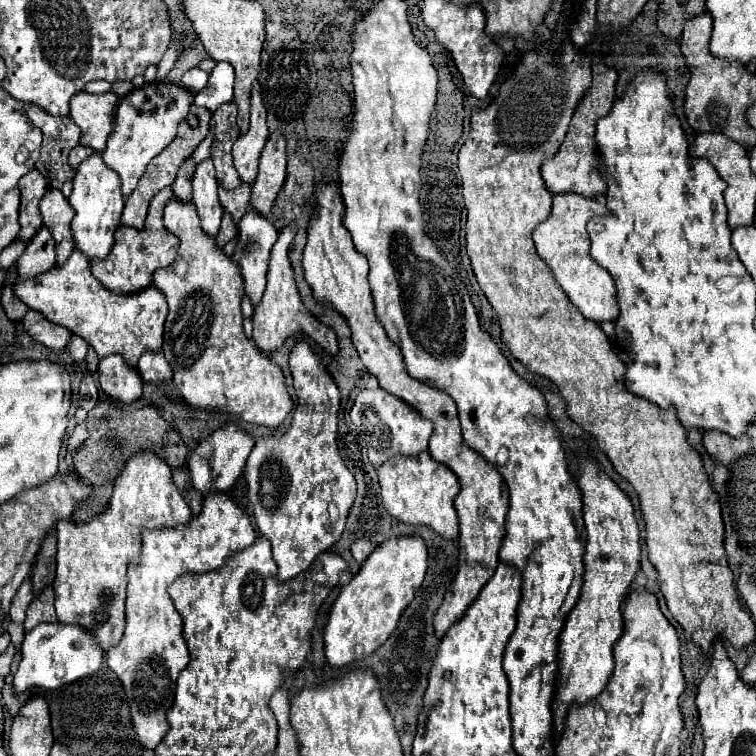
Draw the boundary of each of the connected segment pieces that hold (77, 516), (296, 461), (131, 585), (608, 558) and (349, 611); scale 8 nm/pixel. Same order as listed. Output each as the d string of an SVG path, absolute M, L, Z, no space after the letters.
M98 402L86 418L90 436L84 442L84 446L80 448L80 452L74 456L74 470L76 474L88 484L92 486L92 496L90 500L86 500L86 506L78 506L74 510L72 520L76 520L76 524L82 524L84 520L92 520L94 516L98 516L98 512L102 514L102 510L106 510L110 496L112 496L112 488L116 478L122 472L122 466L140 452L152 452L156 456L162 456L162 460L166 460L166 464L176 470L182 468L188 456L188 448L182 442L180 434L174 430L172 424L168 424L160 412L156 410L156 406L144 406L136 412L128 412L124 408L118 408L118 404L114 402Z
M298 342L292 348L290 372L297 396L292 426L276 438L258 440L246 464L248 500L258 532L272 544L280 582L308 570L318 554L338 542L356 500L356 480L344 466L336 446L338 386L306 342Z
M210 496L210 500L204 500L200 516L192 518L186 528L142 532L140 564L128 570L124 638L106 654L108 668L120 678L126 690L134 732L142 748L154 750L166 736L170 728L166 712L174 702L176 680L190 662L182 638L182 620L166 588L180 576L220 570L234 552L248 548L254 540L256 532L248 516L228 496Z
M576 456L574 464L580 464L582 460L584 472L574 472L574 476L584 498L584 582L580 598L568 614L558 638L558 684L552 704L554 738L562 734L572 704L586 704L606 688L614 670L612 648L624 630L620 606L630 592L630 582L640 570L640 530L630 498L600 470L596 462Z
M400 536L398 540L386 540L384 544L380 544L362 564L360 572L342 588L340 596L336 598L328 624L324 628L324 654L330 666L334 668L344 668L348 664L352 664L358 658L364 658L368 654L372 654L376 648L380 648L388 636L394 632L398 618L402 614L402 610L408 606L408 602L414 598L414 592L418 590L418 586L424 580L428 568L428 552L424 546L424 540L412 538L412 536Z

